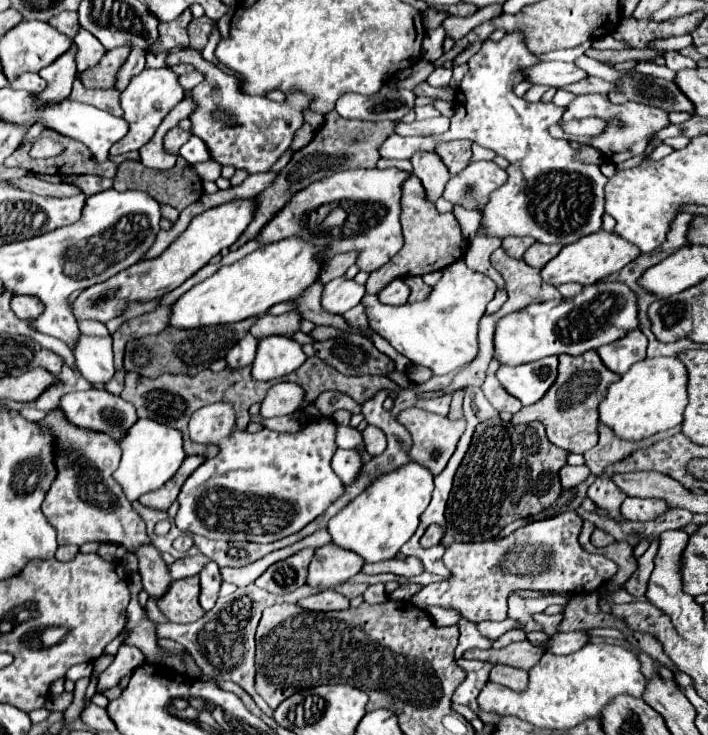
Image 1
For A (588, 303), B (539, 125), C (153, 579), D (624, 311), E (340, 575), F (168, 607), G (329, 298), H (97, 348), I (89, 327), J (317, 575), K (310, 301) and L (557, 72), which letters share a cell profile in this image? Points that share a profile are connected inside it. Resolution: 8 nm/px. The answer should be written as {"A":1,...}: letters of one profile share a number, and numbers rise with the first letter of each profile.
{"A":1,"B":2,"C":3,"D":1,"E":4,"F":5,"G":6,"H":7,"I":8,"J":4,"K":9,"L":10}

